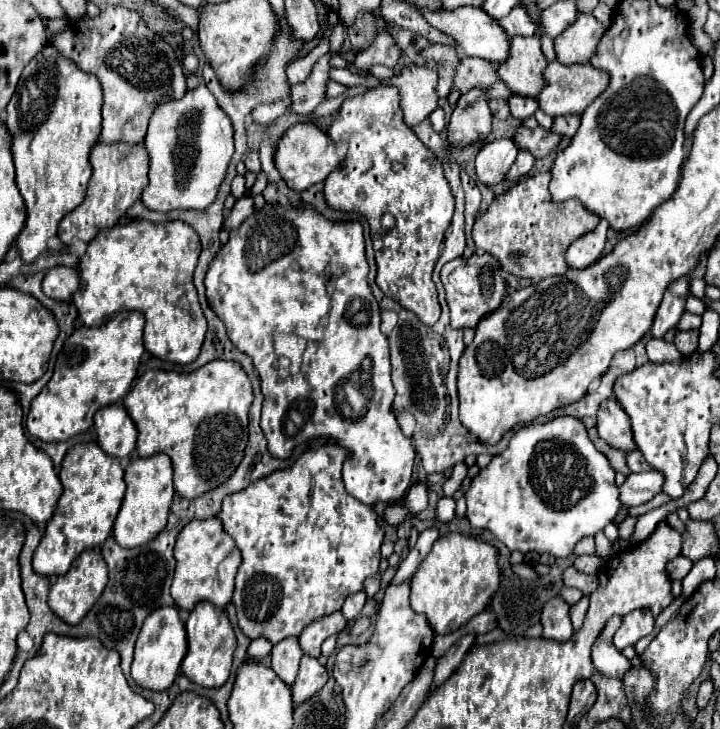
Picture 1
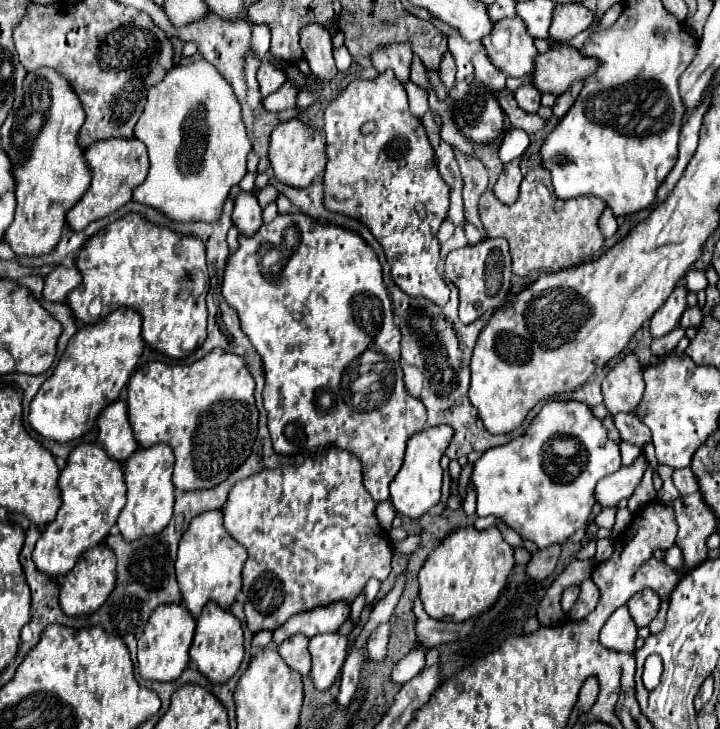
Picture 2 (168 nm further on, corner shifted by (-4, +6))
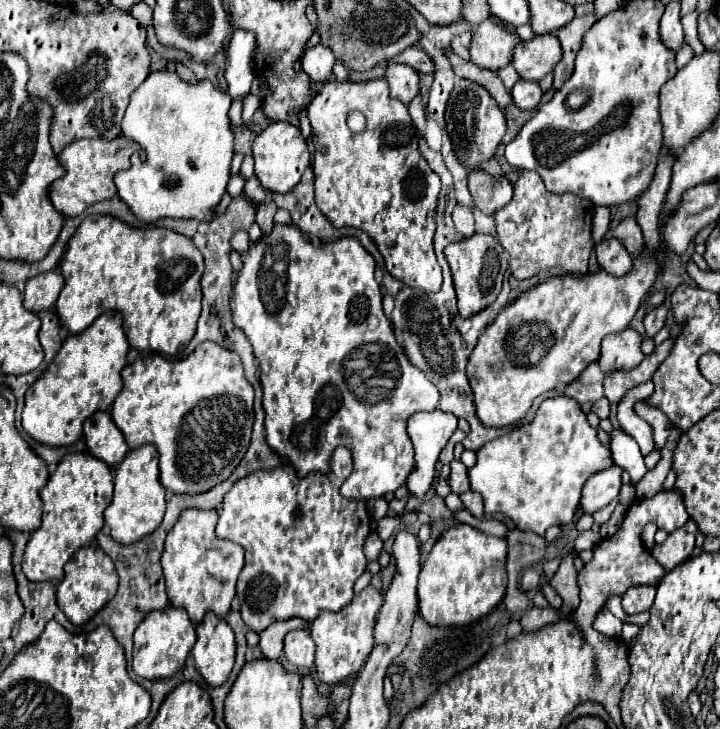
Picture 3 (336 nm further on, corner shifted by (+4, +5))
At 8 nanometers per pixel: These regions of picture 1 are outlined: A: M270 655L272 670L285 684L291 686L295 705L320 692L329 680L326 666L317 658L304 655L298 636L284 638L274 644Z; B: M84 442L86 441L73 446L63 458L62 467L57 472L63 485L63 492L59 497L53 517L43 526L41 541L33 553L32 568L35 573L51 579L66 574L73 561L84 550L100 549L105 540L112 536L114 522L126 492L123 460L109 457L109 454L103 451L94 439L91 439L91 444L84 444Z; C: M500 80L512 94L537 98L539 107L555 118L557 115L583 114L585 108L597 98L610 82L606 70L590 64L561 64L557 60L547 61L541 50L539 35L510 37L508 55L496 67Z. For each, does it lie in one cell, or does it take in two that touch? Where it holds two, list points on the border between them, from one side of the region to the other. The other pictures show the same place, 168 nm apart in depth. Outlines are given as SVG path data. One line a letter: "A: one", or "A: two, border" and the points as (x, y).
A: two, border (303, 654), (300, 657), (298, 672), (292, 686)
B: one
C: two, border (548, 61), (542, 71), (544, 84), (536, 96)

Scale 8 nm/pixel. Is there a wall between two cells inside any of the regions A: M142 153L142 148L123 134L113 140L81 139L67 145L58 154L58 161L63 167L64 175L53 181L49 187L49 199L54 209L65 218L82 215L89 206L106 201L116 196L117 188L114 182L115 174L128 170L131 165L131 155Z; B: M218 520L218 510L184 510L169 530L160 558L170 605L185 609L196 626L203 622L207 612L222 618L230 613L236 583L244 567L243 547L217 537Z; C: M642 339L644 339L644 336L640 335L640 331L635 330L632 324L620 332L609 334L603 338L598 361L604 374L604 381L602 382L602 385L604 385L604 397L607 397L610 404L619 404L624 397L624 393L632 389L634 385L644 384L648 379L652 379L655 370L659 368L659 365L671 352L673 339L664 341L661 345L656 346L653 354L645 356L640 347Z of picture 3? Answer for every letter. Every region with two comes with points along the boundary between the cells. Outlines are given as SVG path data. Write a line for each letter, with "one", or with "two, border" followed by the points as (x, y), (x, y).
A: one
B: one
C: two, border (645, 356), (635, 367), (616, 369), (604, 376)

